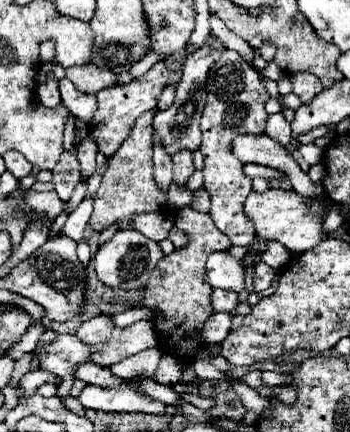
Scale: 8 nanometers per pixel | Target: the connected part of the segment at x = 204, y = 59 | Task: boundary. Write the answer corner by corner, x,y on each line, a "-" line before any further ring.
208,34
204,40
204,46
186,54
186,58
182,60
182,78
176,86
174,104
168,110
156,112
156,116
154,116
154,130
160,134
168,154
174,154
180,148
188,148
188,150
200,148
200,140
202,140
200,116
202,116
202,108
206,104
206,80
208,80
208,72
210,72
212,64
222,56
224,50
226,50
224,42
220,42
218,36

